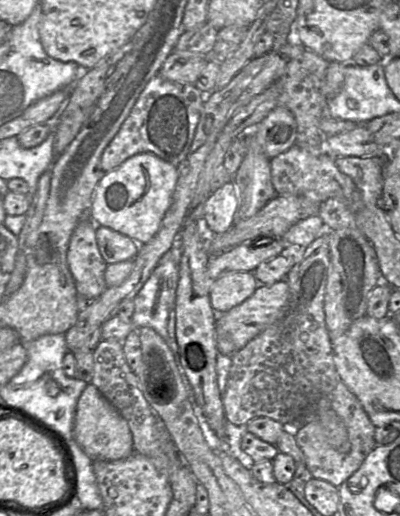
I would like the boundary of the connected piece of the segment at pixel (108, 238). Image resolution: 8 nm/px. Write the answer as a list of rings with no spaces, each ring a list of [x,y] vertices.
[[[97,226],[96,239],[107,265],[134,260],[139,253],[136,241],[107,227]]]

